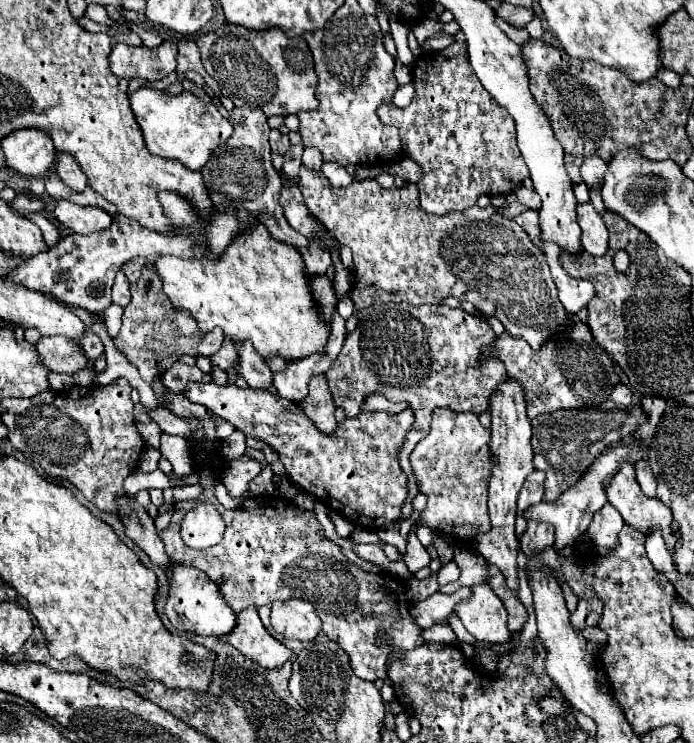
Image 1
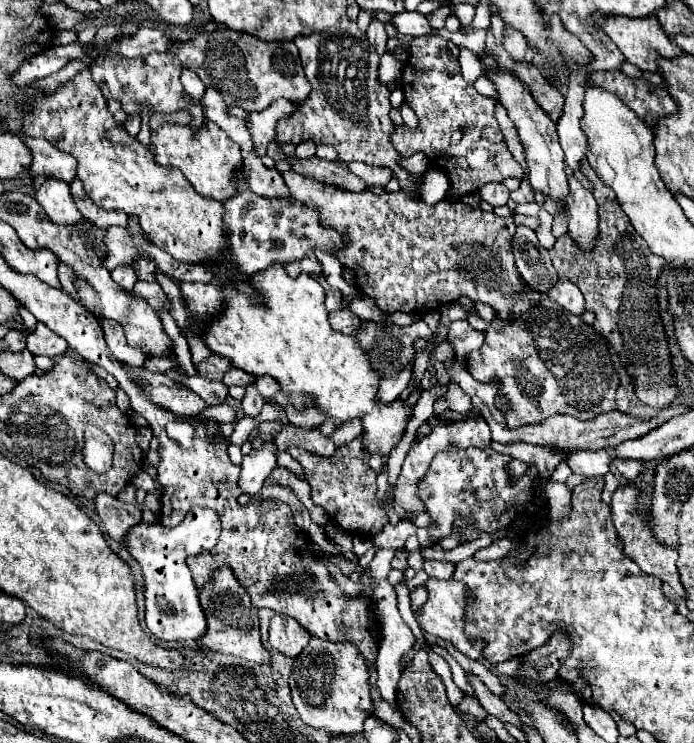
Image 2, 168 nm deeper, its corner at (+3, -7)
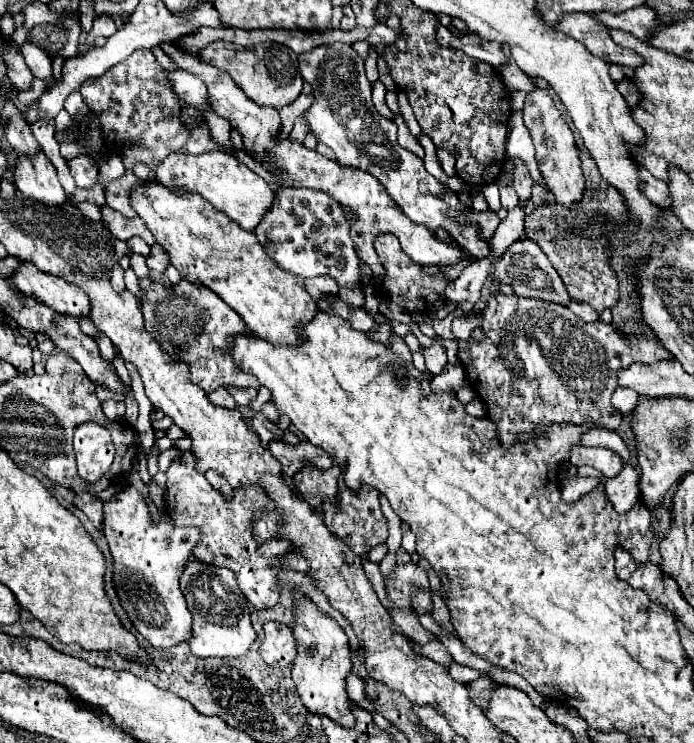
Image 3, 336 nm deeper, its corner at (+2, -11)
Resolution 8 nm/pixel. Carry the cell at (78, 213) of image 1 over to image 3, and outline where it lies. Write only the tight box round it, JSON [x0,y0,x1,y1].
[14,150,66,204]

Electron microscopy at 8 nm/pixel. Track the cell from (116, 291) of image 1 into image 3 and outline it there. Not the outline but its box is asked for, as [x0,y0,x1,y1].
[110,264,126,292]

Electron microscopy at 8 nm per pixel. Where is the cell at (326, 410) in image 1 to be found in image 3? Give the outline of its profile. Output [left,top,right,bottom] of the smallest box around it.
[294,466,340,510]

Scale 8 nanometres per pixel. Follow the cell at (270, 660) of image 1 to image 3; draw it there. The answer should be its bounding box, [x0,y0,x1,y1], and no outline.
[180,558,256,656]

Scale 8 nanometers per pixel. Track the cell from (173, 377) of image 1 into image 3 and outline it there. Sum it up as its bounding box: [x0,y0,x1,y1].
[210,388,236,410]

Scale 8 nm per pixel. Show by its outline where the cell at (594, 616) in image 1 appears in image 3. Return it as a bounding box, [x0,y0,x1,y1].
[468,676,496,712]

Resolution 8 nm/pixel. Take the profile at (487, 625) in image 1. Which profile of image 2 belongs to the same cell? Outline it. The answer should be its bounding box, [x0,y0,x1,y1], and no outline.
[419,578,485,660]

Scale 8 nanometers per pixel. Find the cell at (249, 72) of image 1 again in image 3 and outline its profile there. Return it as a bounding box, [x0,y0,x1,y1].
[200,42,302,108]

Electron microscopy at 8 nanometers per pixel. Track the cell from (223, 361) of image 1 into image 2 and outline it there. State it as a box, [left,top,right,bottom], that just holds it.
[223,368,253,386]

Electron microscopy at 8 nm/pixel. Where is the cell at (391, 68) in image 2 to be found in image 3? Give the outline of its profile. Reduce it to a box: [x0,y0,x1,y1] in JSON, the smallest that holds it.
[372,82,392,118]

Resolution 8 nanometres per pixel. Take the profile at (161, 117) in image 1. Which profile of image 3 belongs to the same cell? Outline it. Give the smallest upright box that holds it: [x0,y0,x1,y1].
[156,150,276,232]

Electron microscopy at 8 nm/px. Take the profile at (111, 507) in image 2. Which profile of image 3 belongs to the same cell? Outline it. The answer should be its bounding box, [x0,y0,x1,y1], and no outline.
[74,492,104,528]

